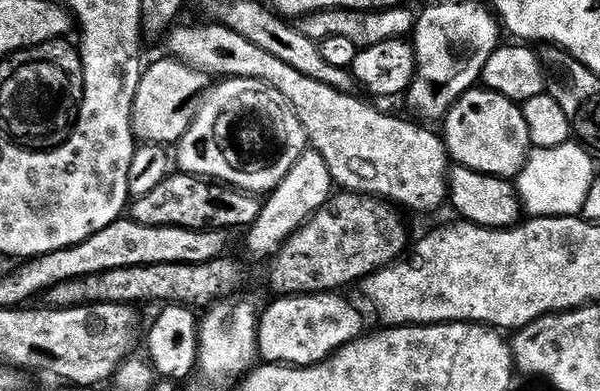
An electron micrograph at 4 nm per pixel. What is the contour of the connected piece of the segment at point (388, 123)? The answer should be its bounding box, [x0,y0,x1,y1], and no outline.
[170,23,449,212]

